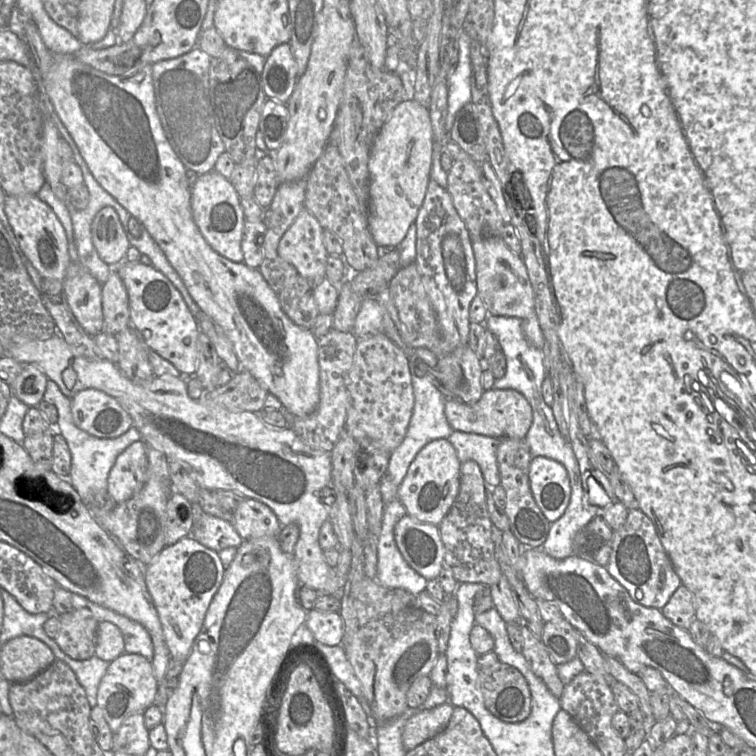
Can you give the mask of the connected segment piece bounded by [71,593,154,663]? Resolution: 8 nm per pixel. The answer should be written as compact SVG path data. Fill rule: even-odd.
M72 593L71 602L73 609L89 609L97 622L115 624L123 635L124 653L140 654L152 663L153 643L150 634L143 625L75 593Z

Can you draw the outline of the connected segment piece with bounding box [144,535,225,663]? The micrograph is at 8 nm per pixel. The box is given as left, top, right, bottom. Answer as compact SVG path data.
M191 535L165 546L155 559L144 567L145 583L157 611L172 661L184 663L188 658L193 642L202 628L208 607L222 583L224 572L225 568L218 553L200 544Z

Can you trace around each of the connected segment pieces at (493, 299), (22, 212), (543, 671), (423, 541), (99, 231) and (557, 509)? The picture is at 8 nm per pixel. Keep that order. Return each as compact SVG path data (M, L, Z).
M499 236L484 237L473 240L472 243L476 261L478 296L486 305L488 315L520 319L536 315L534 290L522 257L515 254Z
M6 195L4 211L20 248L40 276L62 281L71 260L64 228L50 206L37 195Z
M520 625L523 637L522 654L528 662L533 673L541 678L550 692L560 699L564 684L557 672L557 665L554 664L540 638L536 637L525 625Z
M406 514L395 525L394 536L404 559L416 572L428 581L438 578L445 556L439 526Z
M103 207L96 213L90 232L94 248L104 263L117 267L125 260L130 245L118 214L112 207Z
M533 457L529 468L532 495L549 522L557 521L565 512L571 498L569 475L560 462Z

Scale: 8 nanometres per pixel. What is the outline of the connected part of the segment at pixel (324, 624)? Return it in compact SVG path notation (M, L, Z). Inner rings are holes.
M312 609L307 612L305 625L317 641L328 646L342 645L344 621L339 612Z

